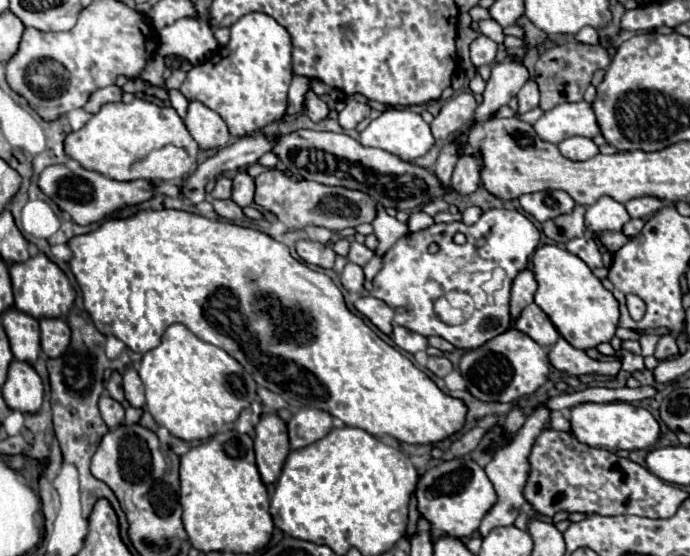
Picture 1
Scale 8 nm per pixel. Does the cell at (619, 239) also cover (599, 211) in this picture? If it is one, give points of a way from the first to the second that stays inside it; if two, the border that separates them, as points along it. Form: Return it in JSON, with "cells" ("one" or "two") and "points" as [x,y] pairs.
{"cells":"two","points":[[606,250],[604,243],[600,240],[600,234],[605,231],[622,231]]}

